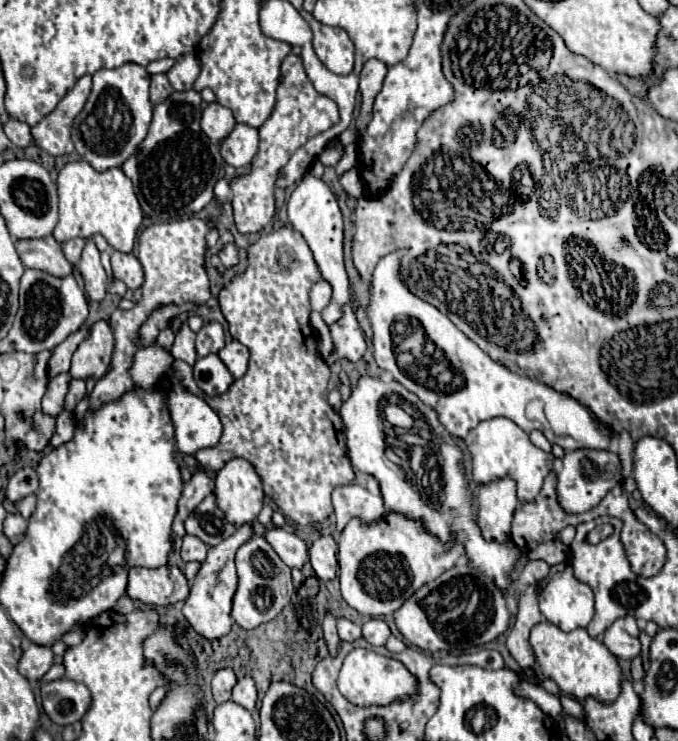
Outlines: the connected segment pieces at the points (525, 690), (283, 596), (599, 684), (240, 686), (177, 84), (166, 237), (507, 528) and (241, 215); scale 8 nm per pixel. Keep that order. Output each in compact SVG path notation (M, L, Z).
M521 681L521 685L519 685L519 695L535 701L535 703L537 703L547 715L551 715L551 717L563 715L563 707L561 707L559 697L547 693L547 691L545 691L543 687L539 687L539 685L531 685L531 683L527 683L527 681Z
M253 537L237 551L237 575L239 587L233 597L233 611L231 617L243 629L255 629L261 623L271 621L281 613L281 609L289 603L293 589L291 583L291 569L283 565L279 555L271 549L271 545L263 537Z
M539 623L531 629L529 643L535 651L539 673L551 677L565 695L575 697L577 701L595 697L597 701L603 703L611 703L615 701L615 697L619 697L623 671L617 663L617 657L611 655L601 641L589 637L585 629L575 629L571 633L565 633L551 623Z
M243 677L237 681L235 689L233 689L233 701L243 705L245 709L253 711L255 703L257 703L257 689L255 689L255 681L251 677Z
M187 53L183 59L179 59L169 71L167 77L171 81L171 87L175 91L189 91L199 75L199 59L193 53Z
M187 217L167 223L155 223L147 227L139 237L139 251L137 259L145 269L145 283L141 287L141 299L135 303L133 309L123 311L115 309L111 313L109 325L115 335L115 353L111 359L109 373L95 383L95 389L89 397L89 409L99 409L99 405L107 405L107 401L119 401L123 393L135 389L131 379L131 365L135 353L143 347L141 341L141 327L163 305L181 305L183 302L193 302L196 305L205 304L209 299L209 277L205 271L207 259L207 233L211 231L209 221L201 217Z
M511 477L495 479L481 485L477 491L479 527L485 539L507 541L511 535L511 521L517 507L517 489Z
M293 53L287 55L281 65L281 83L277 89L275 111L259 127L261 143L259 143L259 153L253 159L253 169L249 175L237 179L231 185L233 213L239 231L263 231L263 227L271 221L271 199L275 199L275 181L279 177L279 169L287 165L289 157L295 153L295 149L299 149L299 145L305 145L307 139L331 129L337 123L339 123L339 107L335 105L335 101L315 91L315 87L305 75L299 55Z

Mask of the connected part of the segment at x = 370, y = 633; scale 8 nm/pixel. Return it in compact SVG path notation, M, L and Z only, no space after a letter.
M371 619L363 625L363 637L371 643L371 645L385 645L385 641L389 639L391 631L387 627L385 621L381 619Z

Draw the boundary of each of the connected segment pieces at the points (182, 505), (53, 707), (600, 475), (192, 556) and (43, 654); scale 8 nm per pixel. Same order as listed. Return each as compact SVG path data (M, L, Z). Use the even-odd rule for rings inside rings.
M195 471L185 483L183 495L179 499L179 509L173 521L173 537L185 535L185 519L197 509L197 505L215 491L215 479L207 471Z
M59 679L41 687L41 701L57 725L71 725L81 721L91 707L91 693L83 683Z
M577 449L563 457L563 469L557 475L557 497L567 513L585 513L593 509L617 483L621 483L621 463L613 451Z
M185 535L183 537L181 557L183 557L185 563L189 563L189 561L203 563L205 561L205 555L207 555L207 545L199 537L193 537L193 535Z
M29 645L23 651L23 657L19 661L19 673L31 681L43 679L43 675L51 669L53 665L53 651L49 647L39 647L39 645Z

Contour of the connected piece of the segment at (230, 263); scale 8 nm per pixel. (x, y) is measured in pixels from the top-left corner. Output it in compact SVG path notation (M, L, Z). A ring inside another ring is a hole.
M225 245L223 251L219 253L219 259L221 259L221 263L223 263L227 269L235 267L235 265L239 263L239 251L237 251L237 247L235 247L235 245Z

